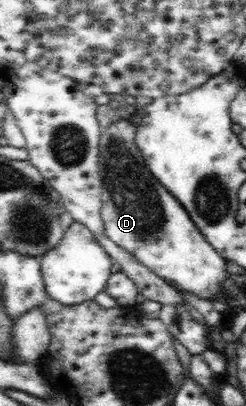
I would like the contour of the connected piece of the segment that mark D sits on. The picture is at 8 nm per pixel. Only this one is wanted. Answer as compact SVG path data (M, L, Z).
M122 118L122 121L113 121L108 127L101 128L99 139L99 168L101 171L101 211L100 216L104 220L104 234L110 240L132 253L140 264L144 264L153 273L156 273L165 282L174 282L182 290L192 292L202 299L209 299L214 305L224 305L225 299L217 299L218 293L222 293L222 283L226 281L225 260L210 246L206 236L198 230L186 208L176 200L176 197L166 190L150 173L142 152L134 142L136 126L130 119Z

